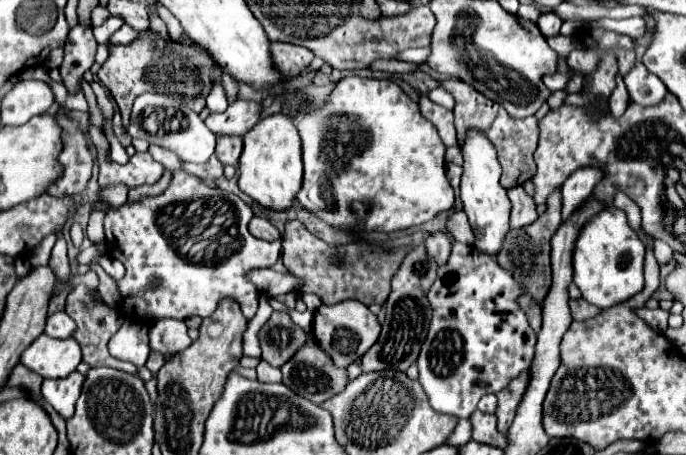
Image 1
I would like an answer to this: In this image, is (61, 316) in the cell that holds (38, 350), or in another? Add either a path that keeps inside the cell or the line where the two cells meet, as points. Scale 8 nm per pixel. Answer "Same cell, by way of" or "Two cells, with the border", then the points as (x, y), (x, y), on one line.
Two cells, with the border (45, 332), (47, 335), (50, 335), (51, 337), (57, 339), (66, 339), (73, 336)

